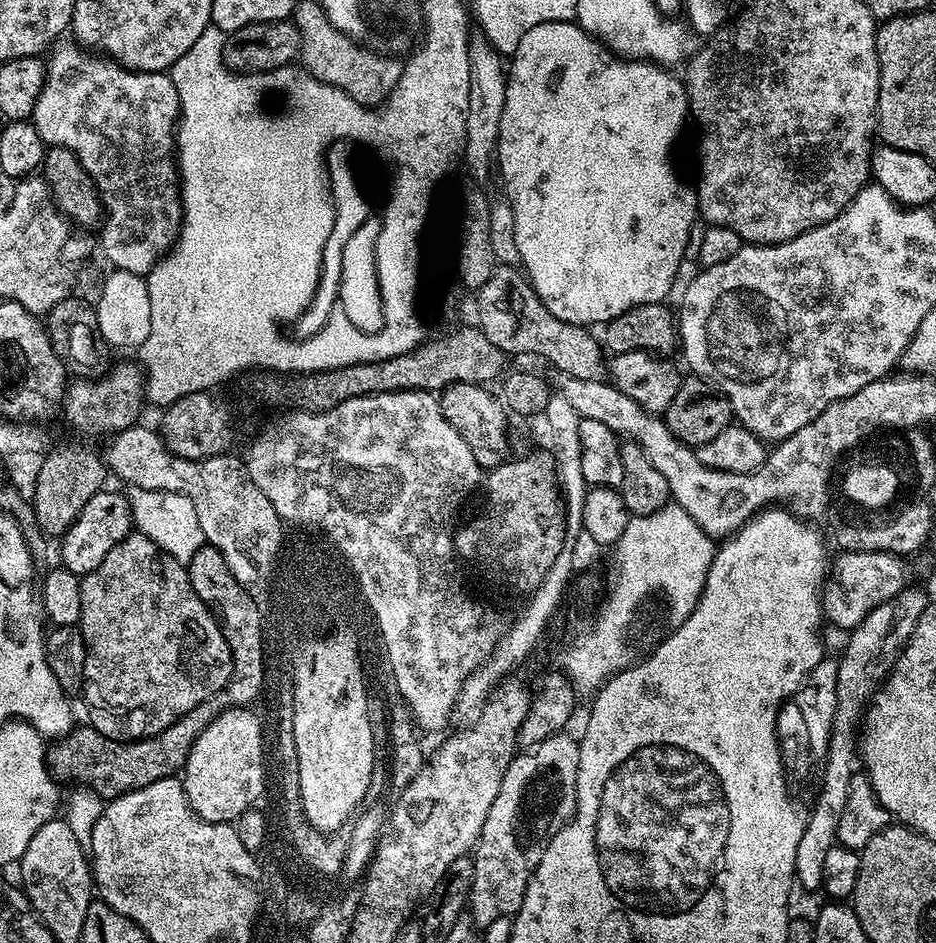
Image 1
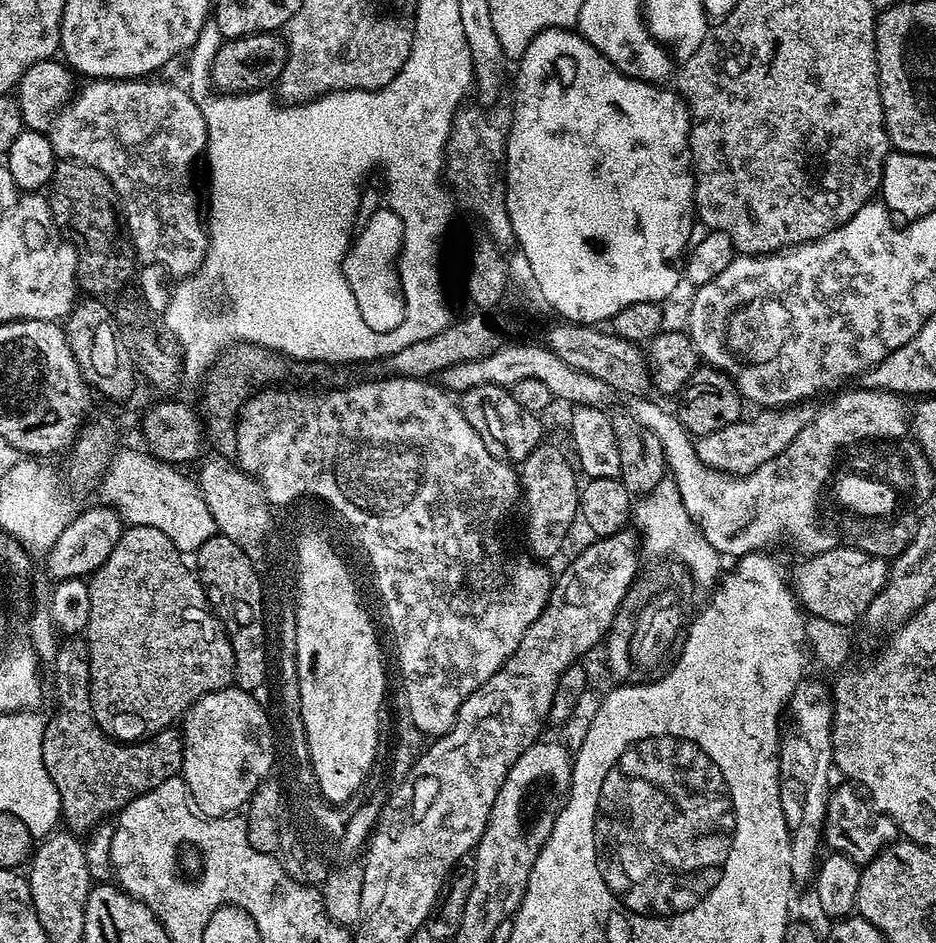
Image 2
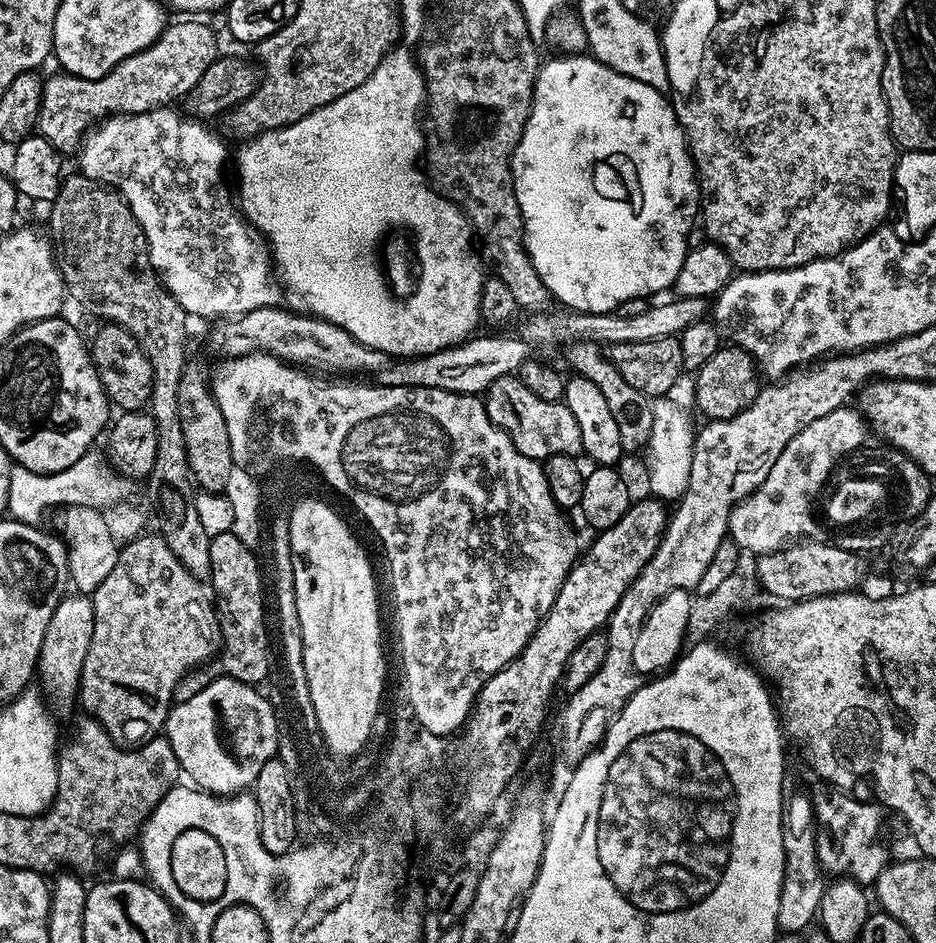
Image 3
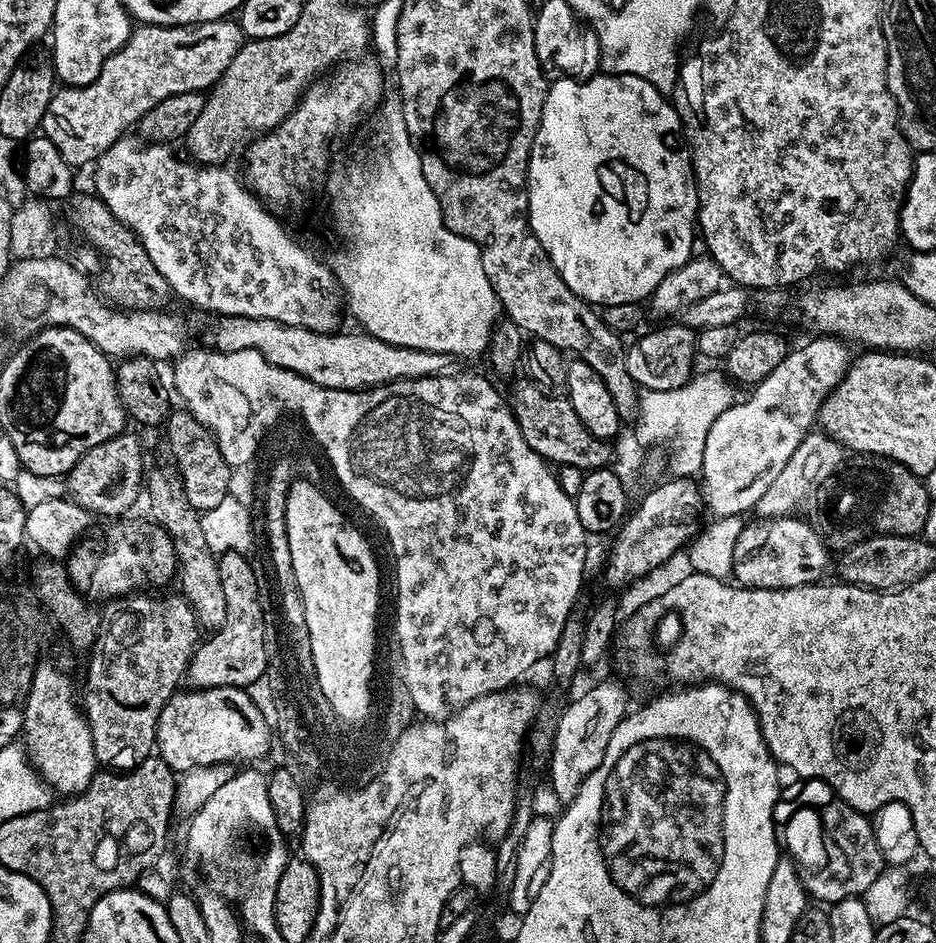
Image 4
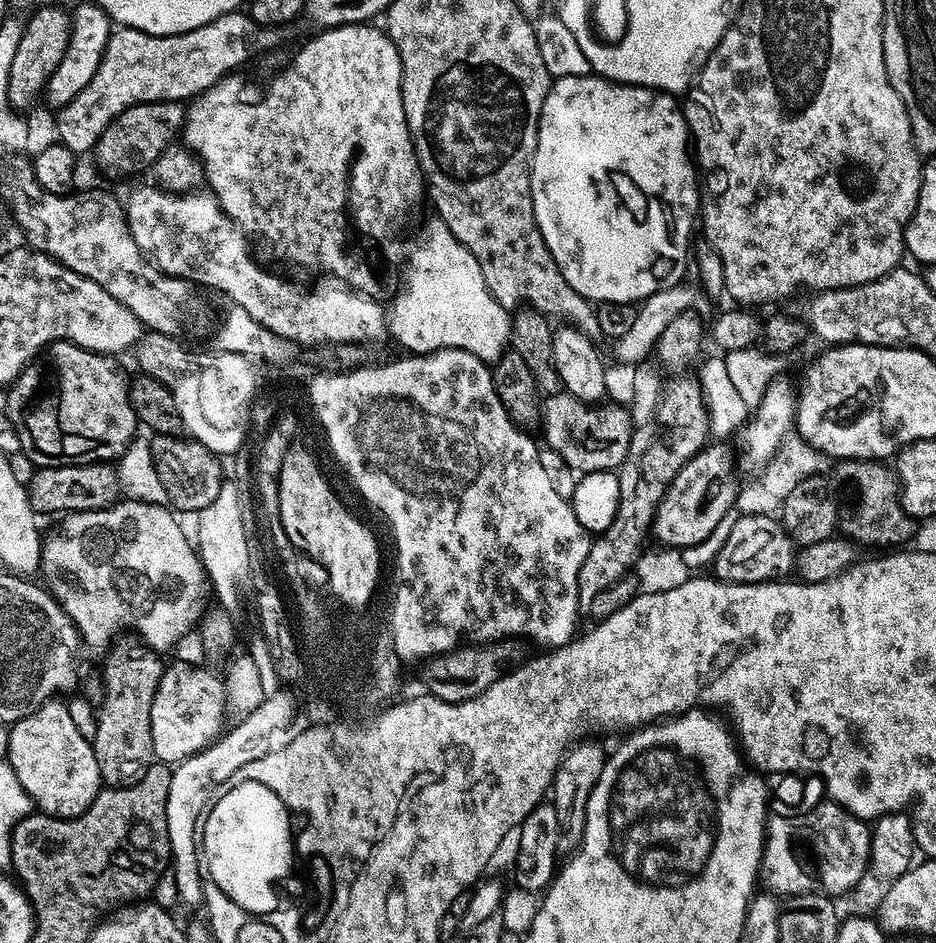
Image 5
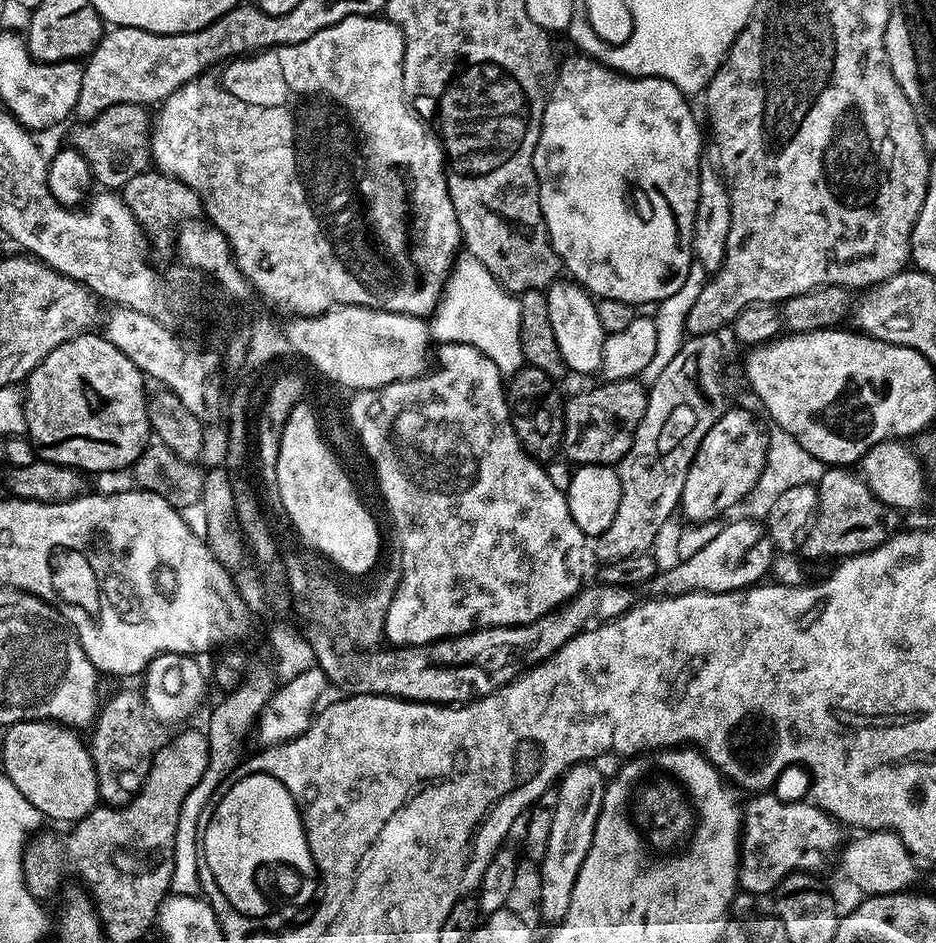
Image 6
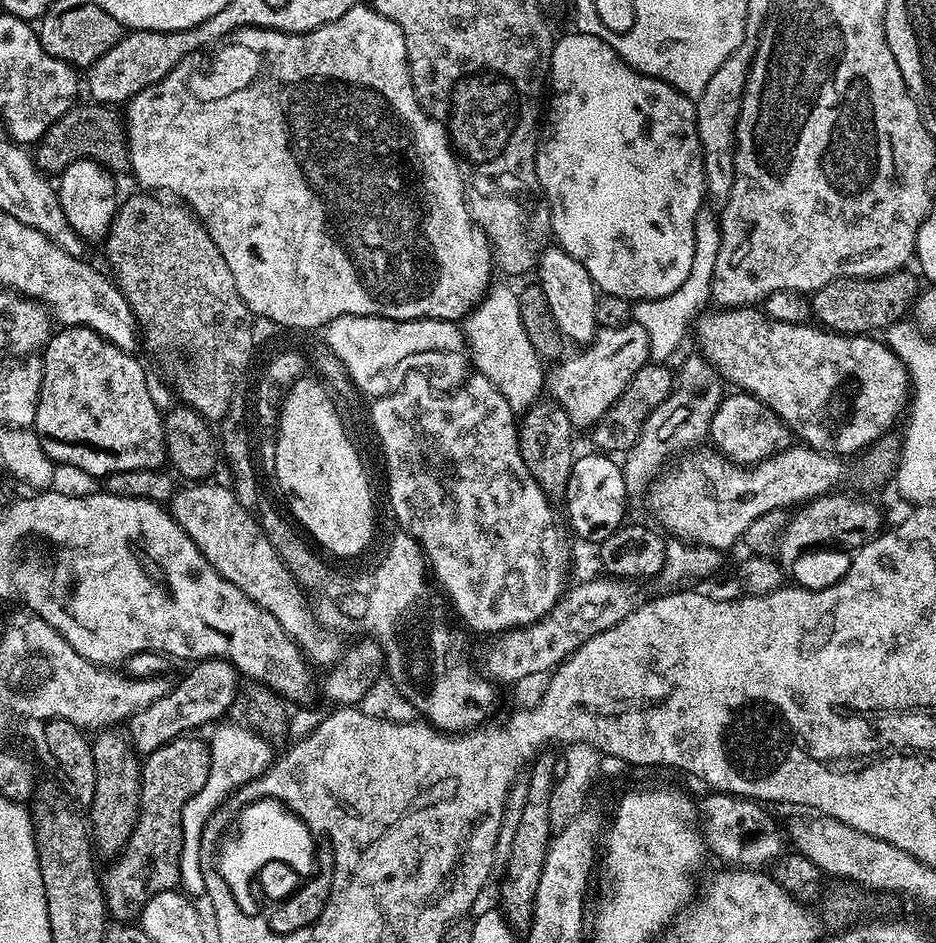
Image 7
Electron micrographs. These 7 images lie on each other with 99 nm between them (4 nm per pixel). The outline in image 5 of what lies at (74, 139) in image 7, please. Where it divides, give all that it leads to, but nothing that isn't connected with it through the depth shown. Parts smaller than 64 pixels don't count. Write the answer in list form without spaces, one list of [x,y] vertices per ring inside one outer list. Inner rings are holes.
[[[159,100],[149,104],[135,104],[118,114],[102,130],[94,149],[96,164],[112,176],[115,172],[140,172],[151,169],[152,163],[181,135],[186,108],[178,100]]]

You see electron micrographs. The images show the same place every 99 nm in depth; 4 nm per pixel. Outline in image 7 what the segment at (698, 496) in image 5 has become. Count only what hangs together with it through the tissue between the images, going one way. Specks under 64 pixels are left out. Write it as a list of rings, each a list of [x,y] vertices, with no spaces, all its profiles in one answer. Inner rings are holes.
[[[739,390],[725,395],[710,422],[708,436],[713,440],[715,451],[725,460],[741,466],[753,466],[777,456],[793,443],[794,437],[786,425],[777,418],[758,398]]]

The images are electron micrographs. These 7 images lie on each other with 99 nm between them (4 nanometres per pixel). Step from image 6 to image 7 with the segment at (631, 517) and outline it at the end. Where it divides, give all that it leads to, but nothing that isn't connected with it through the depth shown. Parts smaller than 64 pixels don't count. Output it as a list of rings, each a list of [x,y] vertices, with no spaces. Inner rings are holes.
[[[703,355],[688,357],[675,371],[671,394],[662,402],[658,409],[650,414],[643,424],[640,436],[631,450],[624,454],[621,468],[626,490],[631,497],[645,495],[653,481],[660,476],[674,456],[679,457],[695,449],[702,438],[708,436],[710,422],[721,404],[726,390],[723,379],[718,371],[703,357]]]

